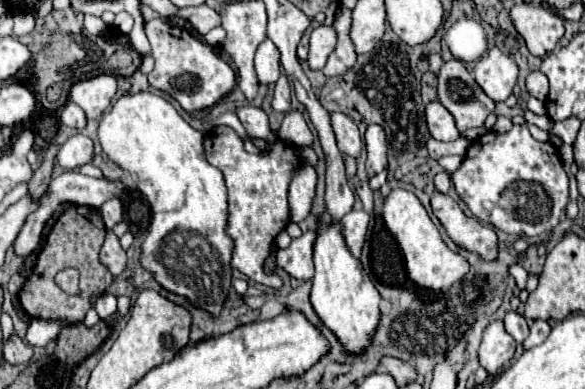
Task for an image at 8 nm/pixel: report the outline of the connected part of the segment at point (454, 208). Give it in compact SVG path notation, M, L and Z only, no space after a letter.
M439 191L431 195L431 209L457 245L473 253L479 253L483 259L495 259L497 235L491 227L483 225L479 219L467 217L461 211L459 203L455 203L449 195L443 195Z

